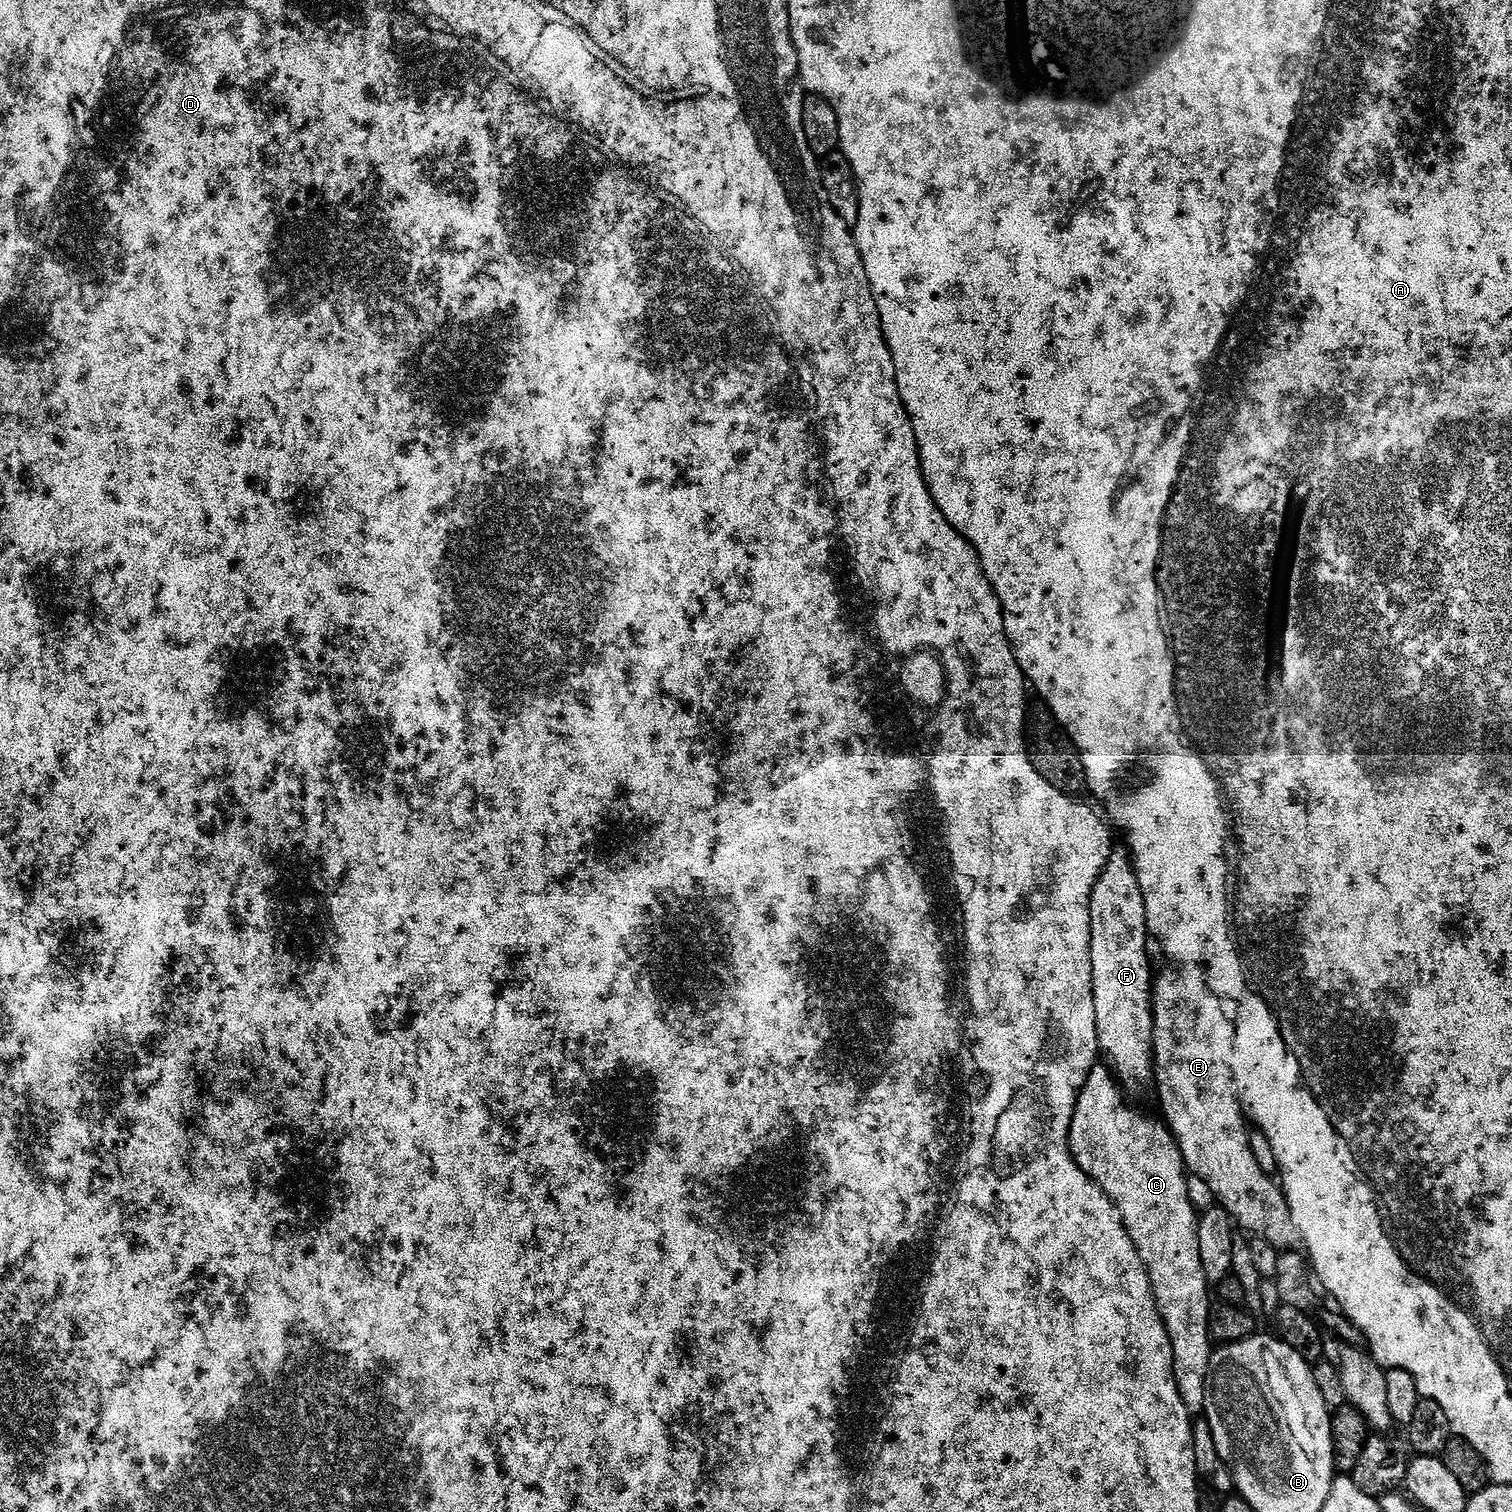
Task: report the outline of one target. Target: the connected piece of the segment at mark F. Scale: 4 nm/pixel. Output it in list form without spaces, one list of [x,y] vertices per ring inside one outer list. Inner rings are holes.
[[[1124,846],[1113,847],[1110,858],[1098,878],[1098,882],[1092,891],[1090,898],[1090,920],[1092,922],[1092,938],[1090,940],[1090,952],[1092,954],[1092,985],[1094,986],[1094,1014],[1096,1015],[1096,1033],[1100,1043],[1100,1052],[1106,1059],[1107,1067],[1111,1068],[1113,1073],[1121,1081],[1127,1080],[1148,1080],[1151,1081],[1154,1076],[1154,1057],[1152,1055],[1152,1039],[1154,1038],[1154,1018],[1152,1017],[1152,985],[1154,983],[1154,971],[1152,964],[1148,961],[1148,940],[1150,944],[1150,933],[1148,930],[1148,919],[1146,918],[1146,902],[1142,898],[1142,886],[1138,886],[1136,877],[1136,868],[1132,865],[1132,857]]]

